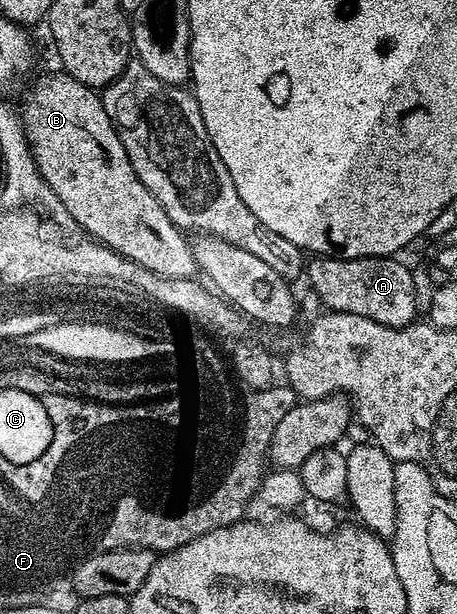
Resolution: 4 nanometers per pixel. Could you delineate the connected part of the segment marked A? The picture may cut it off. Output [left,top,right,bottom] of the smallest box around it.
[307,257,419,329]

